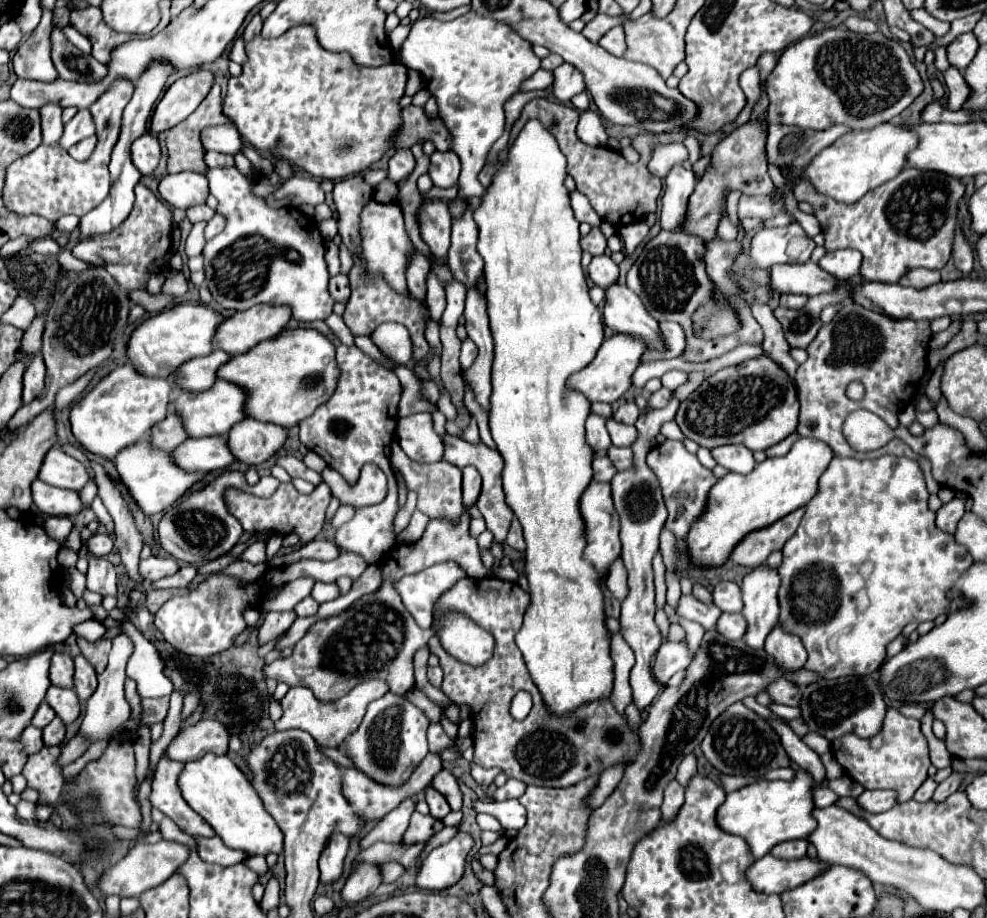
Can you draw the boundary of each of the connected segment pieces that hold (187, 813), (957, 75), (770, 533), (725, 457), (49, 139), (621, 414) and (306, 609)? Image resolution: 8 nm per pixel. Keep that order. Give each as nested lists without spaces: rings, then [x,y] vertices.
[[[161,755],[155,769],[153,783],[151,783],[153,785],[151,803],[159,811],[163,811],[167,817],[171,817],[189,835],[213,837],[215,835],[213,829],[181,797],[179,785],[177,785],[181,771],[183,771],[181,763],[175,763],[173,759],[167,759],[167,755]]]
[[[949,67],[945,73],[945,85],[949,89],[949,109],[961,109],[963,103],[969,99],[971,89],[963,79],[963,73],[957,67]]]
[[[799,507],[793,513],[789,513],[787,517],[779,519],[777,523],[749,533],[733,549],[731,561],[737,565],[745,565],[745,567],[757,567],[757,565],[765,563],[773,549],[781,549],[787,543],[787,539],[791,539],[791,535],[795,535],[803,513],[805,513],[805,507]]]
[[[723,445],[717,449],[711,449],[711,455],[719,465],[723,465],[733,473],[745,475],[755,467],[753,453],[745,445]]]
[[[43,105],[39,109],[41,113],[41,125],[43,125],[43,145],[57,147],[59,139],[63,135],[63,121],[61,121],[61,107],[59,105]]]
[[[631,401],[631,403],[621,403],[619,405],[619,409],[613,413],[613,419],[615,421],[619,421],[619,423],[627,423],[627,425],[633,425],[635,421],[637,421],[637,417],[639,417],[639,409],[637,409],[637,405]]]
[[[305,597],[301,603],[295,605],[297,617],[311,617],[317,613],[317,609],[319,609],[319,603],[313,597]]]

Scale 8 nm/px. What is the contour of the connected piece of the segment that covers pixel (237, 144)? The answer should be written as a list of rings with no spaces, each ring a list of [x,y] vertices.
[[[233,125],[209,127],[203,131],[201,141],[207,151],[219,151],[219,153],[229,153],[229,155],[243,153],[243,147],[245,147],[239,137],[239,131]]]

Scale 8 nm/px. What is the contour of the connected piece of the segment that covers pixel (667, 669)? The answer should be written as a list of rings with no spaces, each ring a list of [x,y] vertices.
[[[665,641],[655,655],[653,675],[659,683],[667,683],[673,673],[687,669],[689,663],[691,651],[687,641]]]

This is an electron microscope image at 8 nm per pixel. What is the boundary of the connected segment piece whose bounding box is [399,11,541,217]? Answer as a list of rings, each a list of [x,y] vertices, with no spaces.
[[[469,11],[453,21],[439,21],[431,15],[419,17],[411,25],[409,37],[403,41],[399,53],[401,53],[399,59],[407,69],[413,69],[423,75],[425,89],[431,93],[431,97],[435,97],[437,107],[439,107],[439,117],[451,135],[449,151],[455,151],[461,159],[461,175],[459,175],[461,191],[457,195],[455,203],[449,205],[451,215],[457,217],[467,209],[465,197],[485,193],[485,187],[477,181],[477,173],[483,169],[485,157],[487,157],[487,151],[491,149],[491,145],[503,135],[503,129],[505,129],[505,109],[503,107],[515,93],[521,91],[523,79],[529,79],[541,67],[541,59],[533,53],[531,43],[527,43],[527,39],[523,39],[519,33],[515,33],[515,29],[511,25],[507,25],[503,21],[495,21],[491,17],[477,15],[475,11]]]

